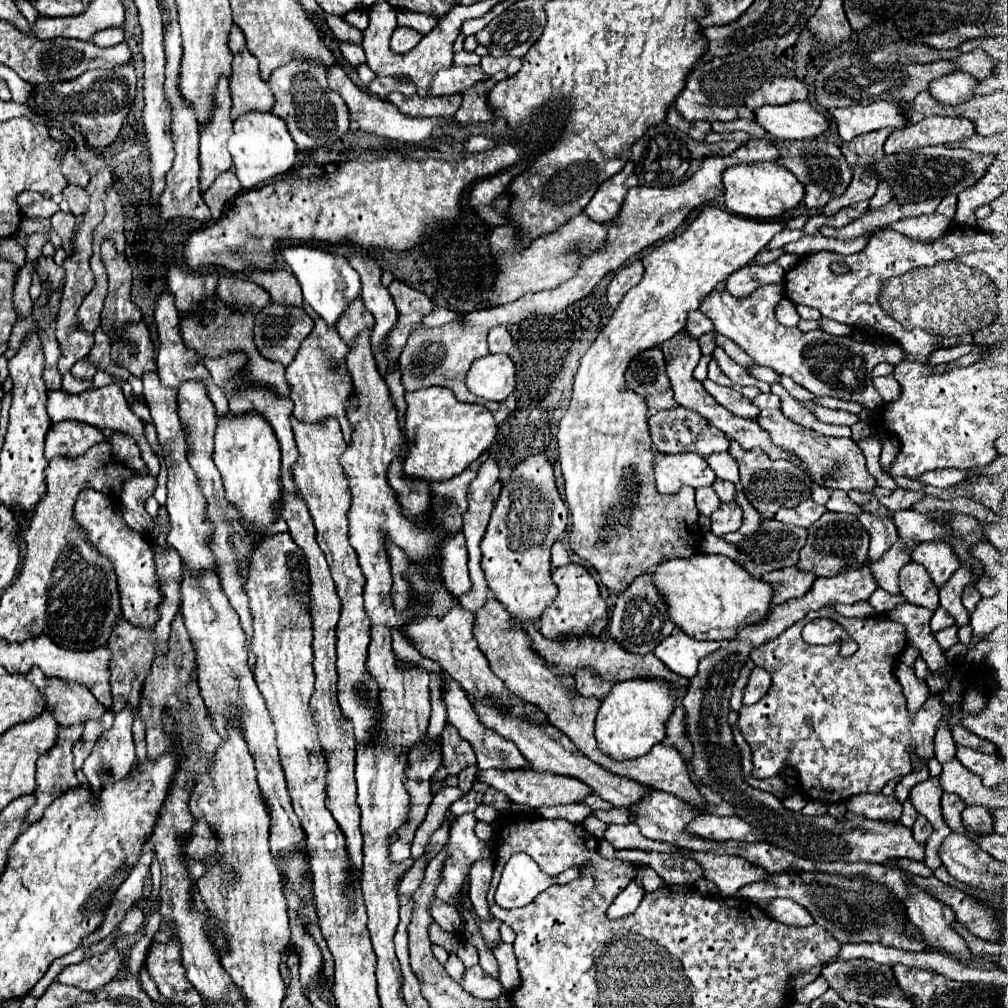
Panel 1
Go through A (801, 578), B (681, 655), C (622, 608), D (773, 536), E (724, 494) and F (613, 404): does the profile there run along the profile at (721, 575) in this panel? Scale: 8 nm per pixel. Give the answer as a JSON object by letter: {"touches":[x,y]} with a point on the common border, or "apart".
{"A":{"touches":[772,589]},"B":{"touches":[694,637]},"C":{"touches":[663,600]},"D":{"touches":[747,571]},"E":"apart","F":{"touches":[670,558]}}

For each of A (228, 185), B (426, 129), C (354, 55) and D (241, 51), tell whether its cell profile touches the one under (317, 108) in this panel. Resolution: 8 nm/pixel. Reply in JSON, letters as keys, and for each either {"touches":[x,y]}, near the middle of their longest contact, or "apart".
{"A":"apart","B":{"touches":[338,95]},"C":"apart","D":{"touches":[273,96]}}

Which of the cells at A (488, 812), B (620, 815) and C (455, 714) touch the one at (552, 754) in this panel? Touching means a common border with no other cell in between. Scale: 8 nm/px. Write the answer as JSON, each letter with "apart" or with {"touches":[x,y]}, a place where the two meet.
{"A":"apart","B":{"touches":[621,807]},"C":{"touches":[498,733]}}

